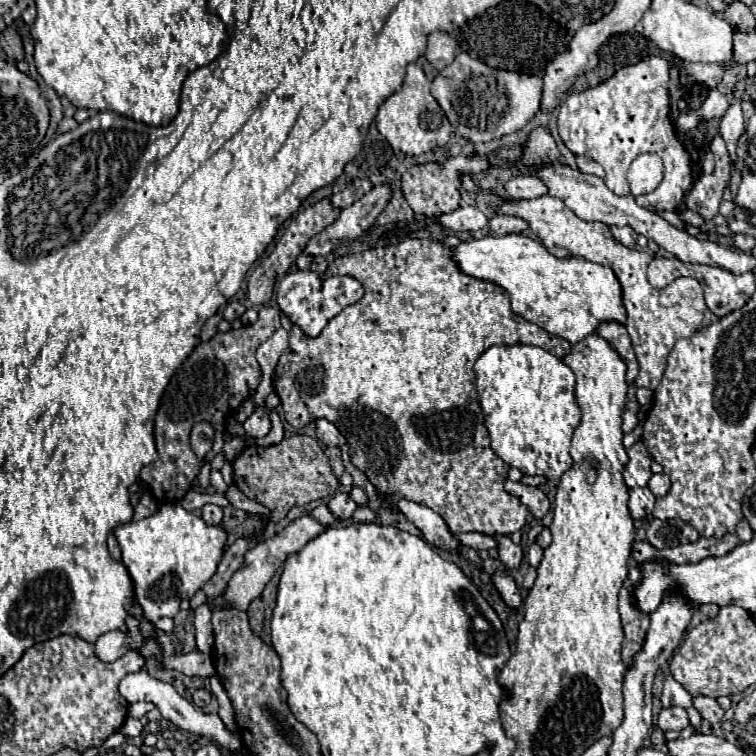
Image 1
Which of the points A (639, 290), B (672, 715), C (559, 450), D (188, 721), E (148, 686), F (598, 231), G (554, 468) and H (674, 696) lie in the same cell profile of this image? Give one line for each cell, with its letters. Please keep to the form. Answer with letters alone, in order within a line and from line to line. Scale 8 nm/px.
A F
B
C G
D E
H

